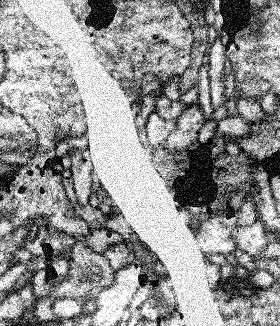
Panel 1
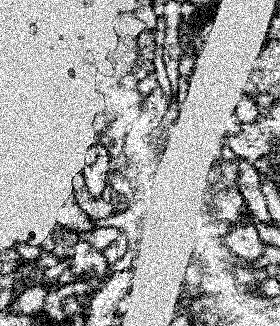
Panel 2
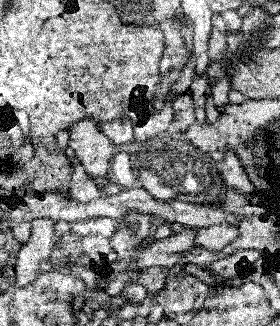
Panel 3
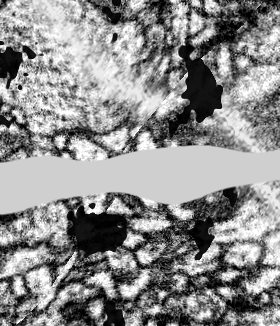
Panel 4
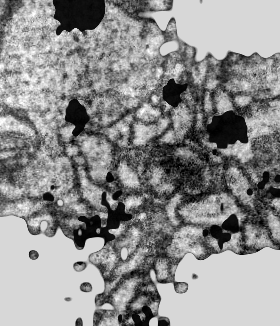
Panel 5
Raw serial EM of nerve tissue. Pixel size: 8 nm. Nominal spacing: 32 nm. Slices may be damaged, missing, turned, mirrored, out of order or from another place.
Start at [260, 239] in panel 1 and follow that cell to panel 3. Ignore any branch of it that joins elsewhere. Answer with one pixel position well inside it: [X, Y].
[217, 238]

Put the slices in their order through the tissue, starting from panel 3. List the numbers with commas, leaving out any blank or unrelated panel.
3, 4, 5, 2, 1

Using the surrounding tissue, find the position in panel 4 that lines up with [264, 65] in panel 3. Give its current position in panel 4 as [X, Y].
[268, 27]

